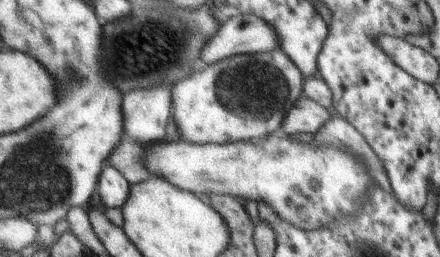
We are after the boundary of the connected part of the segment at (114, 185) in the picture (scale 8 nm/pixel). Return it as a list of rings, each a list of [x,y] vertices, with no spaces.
[[[105,165],[99,176],[97,196],[101,208],[120,208],[130,195],[130,184],[117,169]]]

